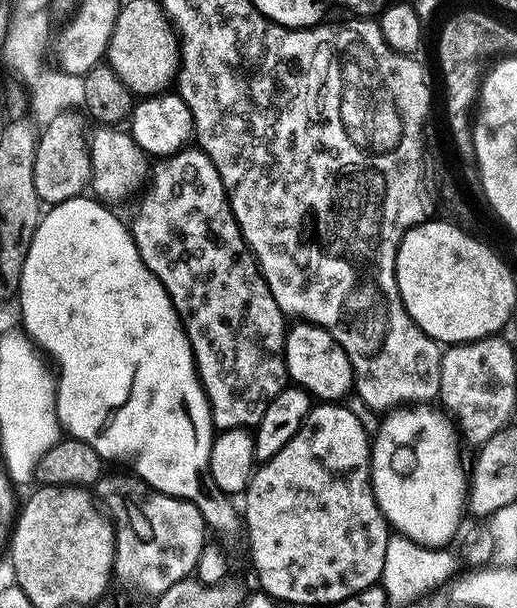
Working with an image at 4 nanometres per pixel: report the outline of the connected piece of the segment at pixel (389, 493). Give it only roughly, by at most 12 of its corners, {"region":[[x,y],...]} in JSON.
{"region":[[438,408],[394,410],[371,486],[396,533],[448,546],[467,508],[460,440]]}

